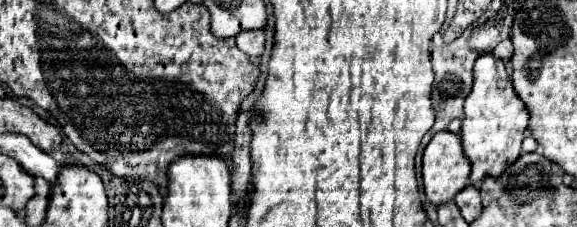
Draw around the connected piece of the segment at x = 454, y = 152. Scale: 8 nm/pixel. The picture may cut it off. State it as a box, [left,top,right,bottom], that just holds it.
[422,130,470,204]

